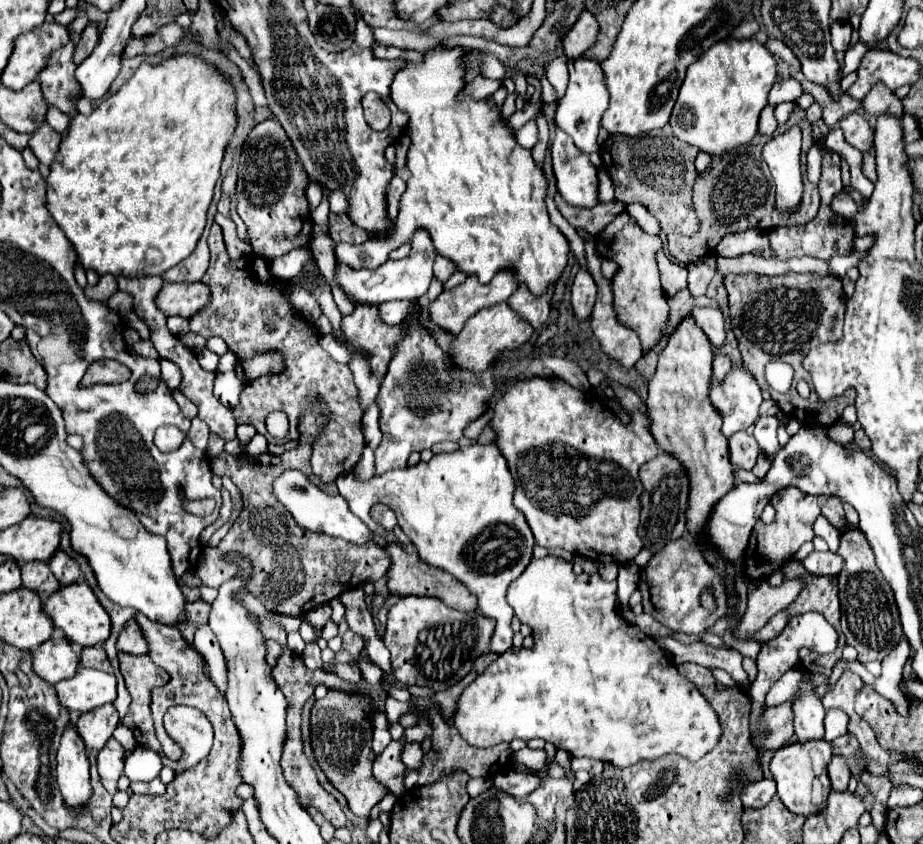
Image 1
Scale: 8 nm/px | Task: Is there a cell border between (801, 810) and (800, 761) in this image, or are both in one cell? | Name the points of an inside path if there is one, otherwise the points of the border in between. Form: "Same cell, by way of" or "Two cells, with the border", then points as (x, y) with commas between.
Same cell, by way of (803, 786)

